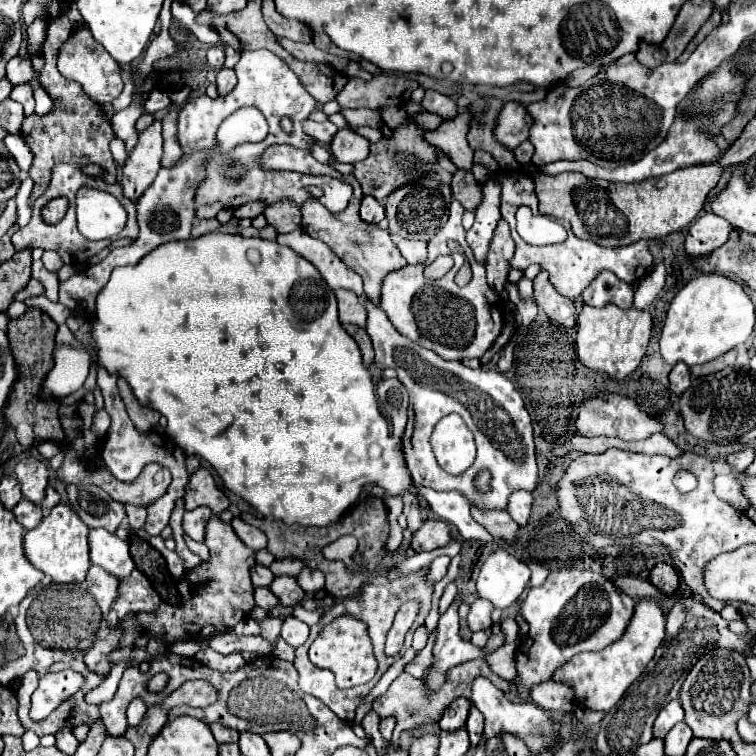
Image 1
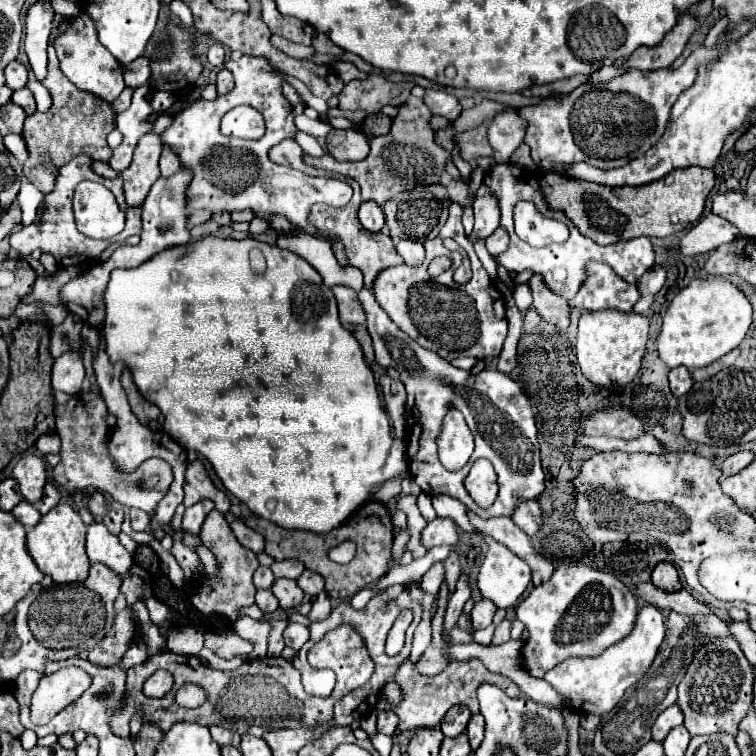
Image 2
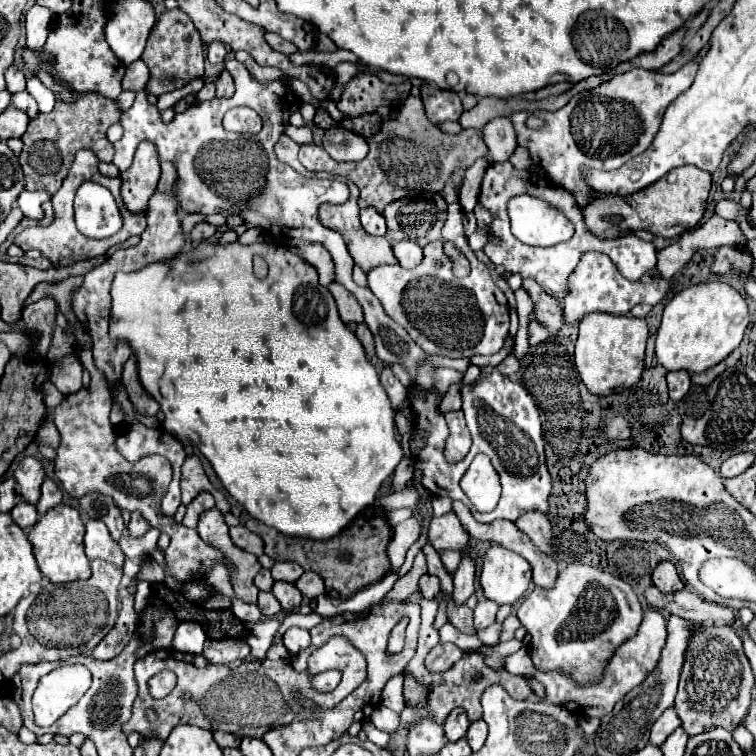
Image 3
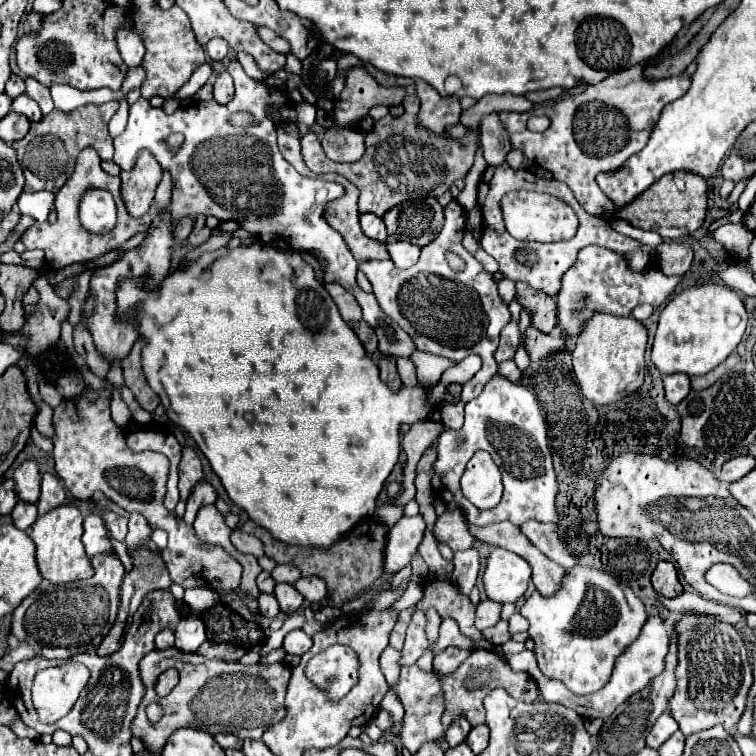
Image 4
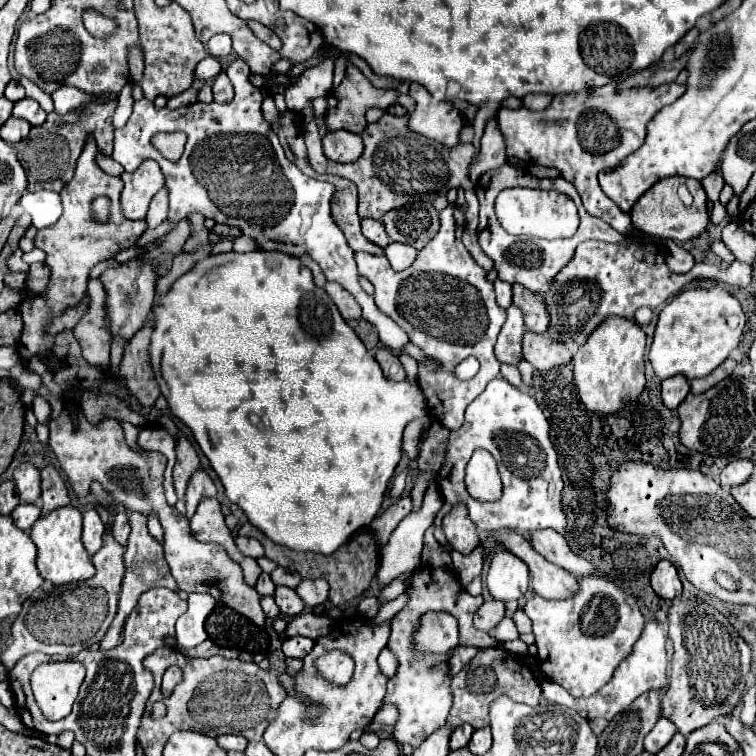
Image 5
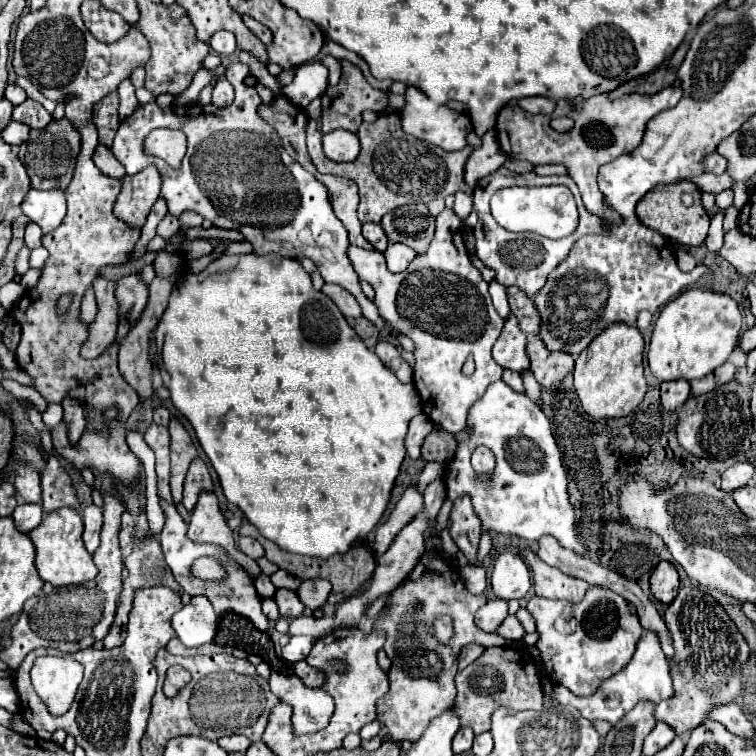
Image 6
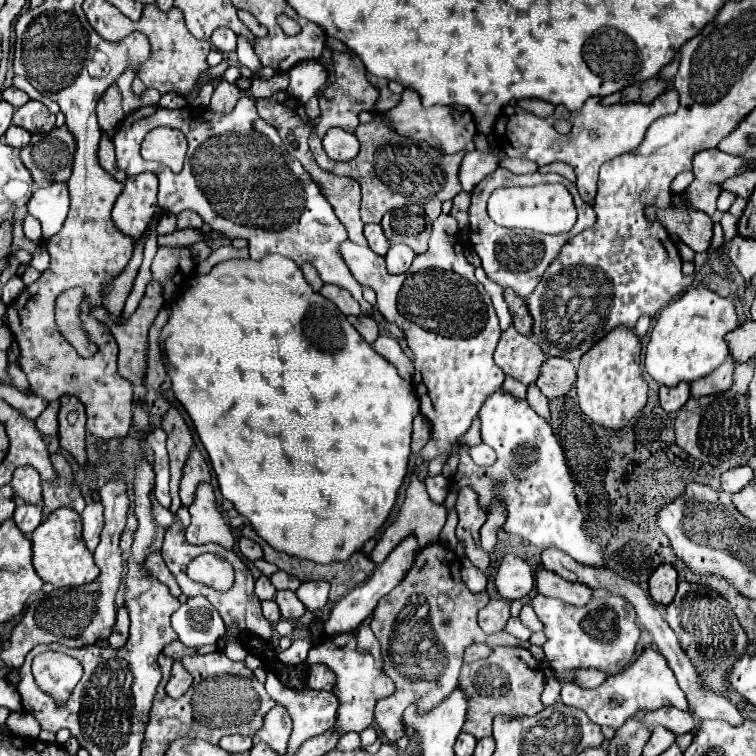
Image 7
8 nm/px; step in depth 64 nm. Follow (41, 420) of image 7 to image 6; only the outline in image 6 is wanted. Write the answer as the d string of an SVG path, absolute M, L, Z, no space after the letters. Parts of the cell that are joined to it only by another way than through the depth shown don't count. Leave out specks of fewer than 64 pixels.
M48 404L46 412L42 414L42 422L52 430L62 420L62 406L60 404Z

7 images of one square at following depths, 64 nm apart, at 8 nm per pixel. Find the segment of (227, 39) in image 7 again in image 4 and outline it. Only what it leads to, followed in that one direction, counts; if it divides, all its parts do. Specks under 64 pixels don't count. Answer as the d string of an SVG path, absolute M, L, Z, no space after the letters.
M212 38L208 44L206 44L206 52L210 56L210 60L218 62L218 60L224 60L228 56L228 42L222 40L222 38Z

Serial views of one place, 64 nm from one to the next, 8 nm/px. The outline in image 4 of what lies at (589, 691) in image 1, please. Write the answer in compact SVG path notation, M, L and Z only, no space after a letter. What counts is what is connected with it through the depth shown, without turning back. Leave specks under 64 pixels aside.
M650 616L640 632L640 636L632 642L632 646L628 646L628 650L616 660L616 666L614 666L614 672L612 672L612 678L610 682L594 692L594 694L588 694L588 696L576 696L572 692L568 692L568 688L564 688L564 684L560 684L558 680L550 680L546 678L538 666L536 666L536 656L534 652L530 650L524 650L520 654L512 654L512 656L506 656L508 664L512 666L514 672L528 672L534 682L538 684L540 688L540 696L546 700L546 702L556 702L556 704L562 704L566 708L572 708L576 710L582 718L586 720L592 720L592 718L608 718L620 704L624 704L632 694L636 692L642 692L646 686L650 686L650 682L664 670L664 658L668 654L668 644L670 644L670 636L668 636L668 630L662 622L660 616Z

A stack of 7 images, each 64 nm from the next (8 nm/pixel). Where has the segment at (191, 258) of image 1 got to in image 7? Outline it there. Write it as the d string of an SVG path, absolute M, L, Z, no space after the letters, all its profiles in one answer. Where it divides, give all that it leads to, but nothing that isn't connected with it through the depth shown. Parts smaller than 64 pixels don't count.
M270 254L264 260L228 260L224 262L224 272L212 270L210 274L196 276L192 288L174 300L170 320L160 334L160 342L168 364L174 366L174 370L168 370L172 378L172 390L196 426L196 432L212 460L222 496L250 520L260 538L288 556L312 560L316 564L330 564L348 560L354 552L360 552L370 538L376 536L380 526L388 520L408 472L408 458L412 454L412 420L420 412L420 400L416 396L414 384L410 380L402 380L396 372L396 366L384 360L356 332L356 328L348 324L348 318L330 300L310 288L294 260L280 254Z

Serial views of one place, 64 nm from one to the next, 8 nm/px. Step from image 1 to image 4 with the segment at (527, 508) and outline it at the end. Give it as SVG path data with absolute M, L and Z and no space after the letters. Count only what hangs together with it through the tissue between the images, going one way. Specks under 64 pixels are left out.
M528 520L526 524L522 524L520 528L524 532L524 536L544 554L548 556L550 560L554 560L556 564L564 566L564 568L574 568L578 566L578 558L574 558L562 538L558 536L558 528L556 524L542 524L542 522L536 522L536 520Z

